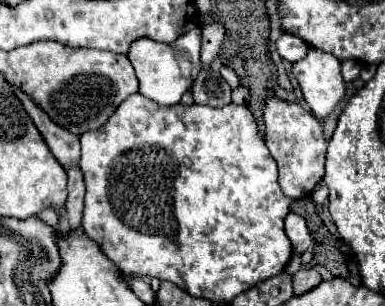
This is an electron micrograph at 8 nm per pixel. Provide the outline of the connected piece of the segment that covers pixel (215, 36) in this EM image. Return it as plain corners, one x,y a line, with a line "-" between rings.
218,23
206,25
202,29
202,65
210,65
212,59
218,55
220,43
224,39
224,27

